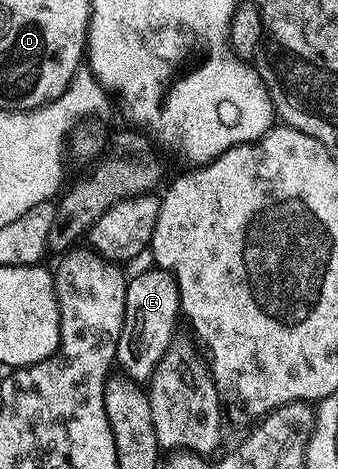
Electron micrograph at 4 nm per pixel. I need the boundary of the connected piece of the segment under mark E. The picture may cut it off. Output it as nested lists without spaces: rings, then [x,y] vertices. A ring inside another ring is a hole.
[[[153,267],[137,278],[127,279],[124,286],[124,318],[122,319],[122,331],[116,344],[115,364],[121,369],[123,376],[132,383],[146,383],[152,378],[154,367],[166,355],[166,351],[173,348],[172,332],[176,329],[176,317],[180,312],[180,292],[176,286],[176,279],[165,269]]]

